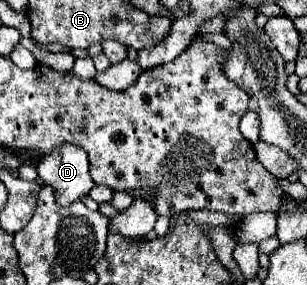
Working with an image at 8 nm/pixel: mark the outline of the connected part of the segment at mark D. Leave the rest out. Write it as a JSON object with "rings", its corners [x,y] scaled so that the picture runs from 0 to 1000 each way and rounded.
{"rings":[[[195,512],[182,540],[156,540],[156,554],[137,554],[117,582],[130,632],[176,667],[189,723],[228,723],[235,709],[254,709],[267,688],[280,688],[306,639],[287,611],[287,547],[254,512]]]}

